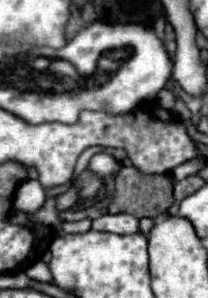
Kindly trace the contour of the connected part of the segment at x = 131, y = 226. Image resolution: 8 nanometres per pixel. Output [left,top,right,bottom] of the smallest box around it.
[93,214,139,234]

